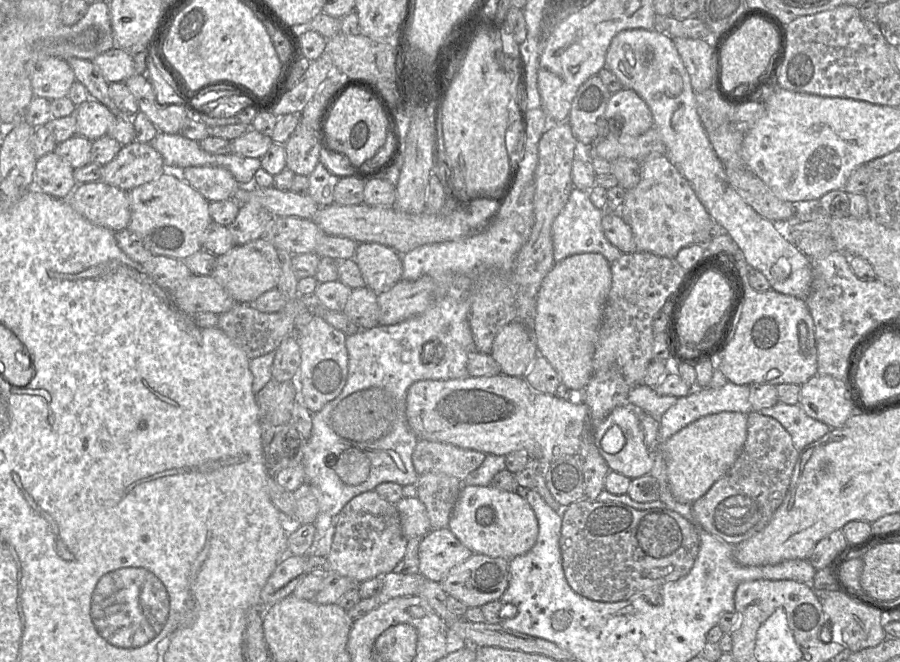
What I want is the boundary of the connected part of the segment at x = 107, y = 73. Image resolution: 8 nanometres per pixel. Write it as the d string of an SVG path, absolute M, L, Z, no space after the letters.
M112 48L99 54L92 62L107 82L124 82L137 74L133 56L122 49Z

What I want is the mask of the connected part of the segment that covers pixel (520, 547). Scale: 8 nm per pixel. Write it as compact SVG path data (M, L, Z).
M463 486L448 528L473 554L507 560L530 551L539 531L537 517L526 499L492 486Z

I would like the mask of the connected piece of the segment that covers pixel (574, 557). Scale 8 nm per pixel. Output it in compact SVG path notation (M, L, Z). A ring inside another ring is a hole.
M583 498L564 508L561 516L560 550L566 580L577 594L595 601L623 601L645 590L677 581L690 572L700 549L696 526L667 507L639 510L621 502Z

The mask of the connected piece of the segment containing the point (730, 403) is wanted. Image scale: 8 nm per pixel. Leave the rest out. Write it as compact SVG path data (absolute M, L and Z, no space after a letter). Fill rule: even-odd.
M728 381L721 388L694 388L687 396L679 397L676 404L671 406L661 417L658 444L663 444L681 429L704 416L725 411L747 415L752 412L750 385L737 385Z

